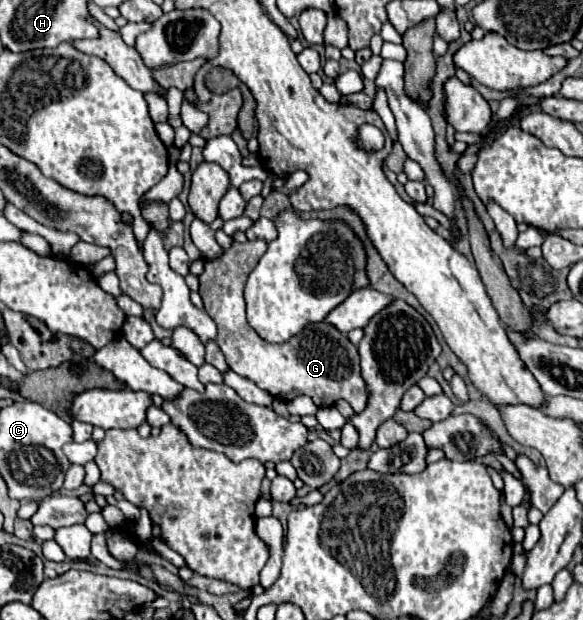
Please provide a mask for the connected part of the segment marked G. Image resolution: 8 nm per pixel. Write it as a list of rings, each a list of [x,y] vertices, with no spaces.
[[[261,239],[233,243],[231,249],[225,251],[219,259],[205,261],[205,269],[199,275],[201,281],[199,295],[205,303],[205,311],[217,323],[219,329],[217,341],[229,369],[233,369],[237,375],[253,381],[257,387],[265,389],[267,393],[283,401],[289,401],[295,395],[307,395],[315,401],[317,407],[331,407],[335,405],[335,401],[345,399],[355,409],[355,413],[361,413],[367,403],[367,389],[359,371],[357,347],[333,325],[329,323],[311,325],[303,329],[303,333],[279,345],[263,341],[249,327],[245,319],[243,287],[249,273],[255,269],[261,255],[265,253],[265,247],[267,243]]]

